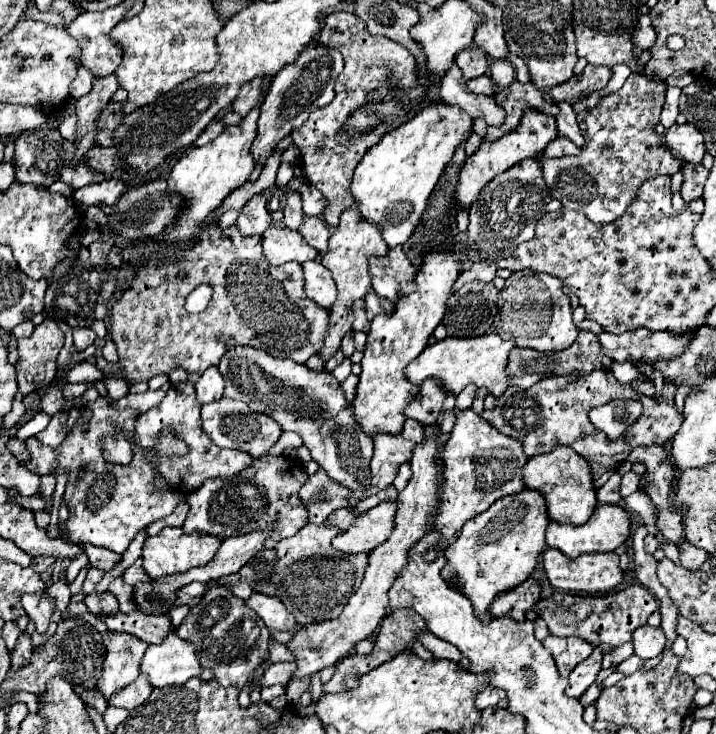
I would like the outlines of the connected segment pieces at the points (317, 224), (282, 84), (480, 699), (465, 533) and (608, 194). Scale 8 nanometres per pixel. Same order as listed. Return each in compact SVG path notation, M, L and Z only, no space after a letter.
M303 216L303 224L299 226L299 232L305 236L305 240L319 252L327 252L327 240L329 240L329 230L327 224L321 218L315 216Z
M315 38L315 44L311 44L311 48L307 48L307 52L303 52L303 56L299 56L299 60L295 60L295 64L287 64L287 68L283 68L279 74L275 74L273 84L267 92L267 98L261 104L259 132L257 132L257 138L251 148L253 158L257 162L265 162L271 156L271 150L309 118L309 108L313 112L315 108L327 106L335 98L333 86L335 86L335 78L339 76L341 70L343 70L341 52L319 44L319 40Z
M487 686L487 688L477 696L477 708L479 708L479 710L485 710L487 706L497 704L501 698L503 698L503 692L501 692L499 688Z
M523 490L501 498L487 512L465 522L457 542L445 552L447 564L443 568L443 576L471 600L479 620L491 620L489 604L497 594L513 590L529 578L537 564L537 556L545 548L547 524L545 500L535 490Z
M631 74L621 90L605 96L579 124L585 136L579 156L547 160L547 156L539 154L537 160L551 188L551 196L565 208L583 212L591 222L609 224L623 216L647 178L679 172L679 156L667 152L667 148L663 148L663 136L655 132L665 102L665 90L665 82L651 82L643 78L643 74Z

